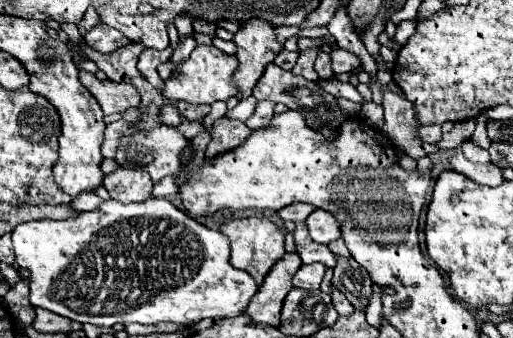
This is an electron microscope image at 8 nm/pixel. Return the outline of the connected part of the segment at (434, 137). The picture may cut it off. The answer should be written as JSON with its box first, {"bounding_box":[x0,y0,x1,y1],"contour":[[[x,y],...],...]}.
{"bounding_box":[417,124,441,144],"contour":[[[429,124],[429,126],[419,126],[417,130],[419,138],[423,142],[429,142],[429,144],[437,144],[441,140],[441,126],[439,124]]]}

